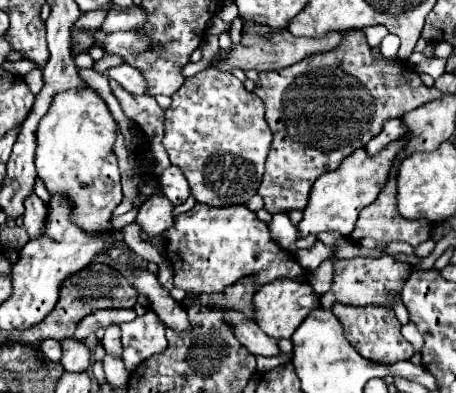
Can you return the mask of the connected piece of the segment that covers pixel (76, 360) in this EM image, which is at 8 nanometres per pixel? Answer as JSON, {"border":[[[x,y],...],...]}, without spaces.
{"border":[[[64,339],[62,343],[62,367],[68,373],[84,373],[90,367],[90,351],[84,343],[74,339]]]}

